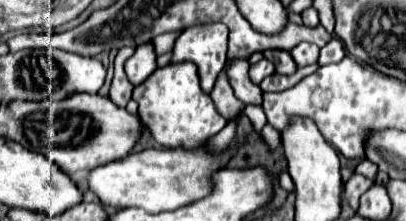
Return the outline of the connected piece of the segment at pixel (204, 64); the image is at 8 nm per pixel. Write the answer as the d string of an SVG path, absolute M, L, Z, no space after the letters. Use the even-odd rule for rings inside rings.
M205 23L187 27L175 41L171 63L195 63L205 93L211 93L217 75L225 67L227 33L229 29L223 23Z

